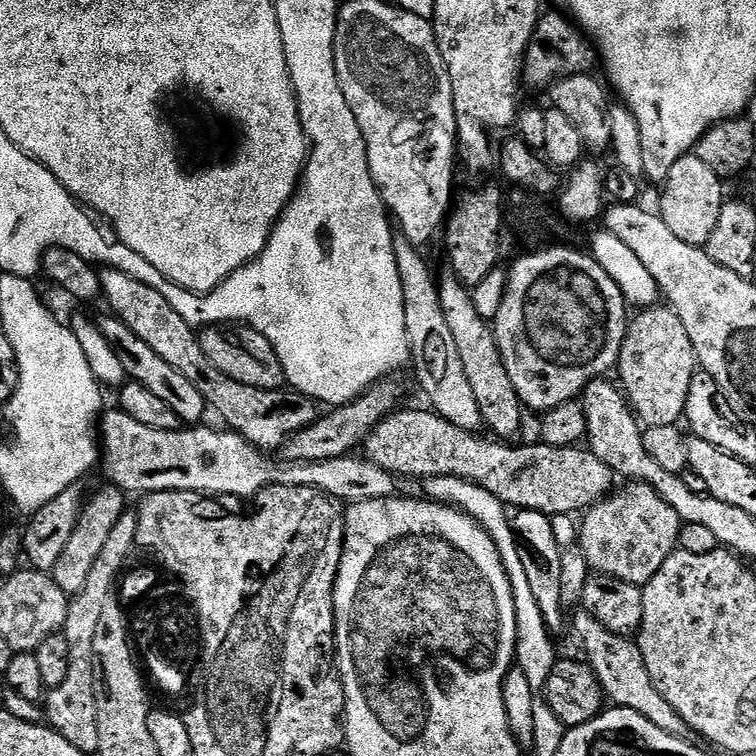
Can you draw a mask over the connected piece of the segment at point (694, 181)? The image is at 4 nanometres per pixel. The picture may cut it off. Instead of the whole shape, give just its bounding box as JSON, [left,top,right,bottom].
[658,154,726,248]

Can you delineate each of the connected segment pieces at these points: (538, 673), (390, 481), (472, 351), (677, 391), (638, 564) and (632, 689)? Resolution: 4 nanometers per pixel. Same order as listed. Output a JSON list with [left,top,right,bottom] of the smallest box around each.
[[423,476,558,690],[98,411,397,506],[439,274,522,442],[618,306,697,428],[578,482,682,586],[570,611,690,737]]

